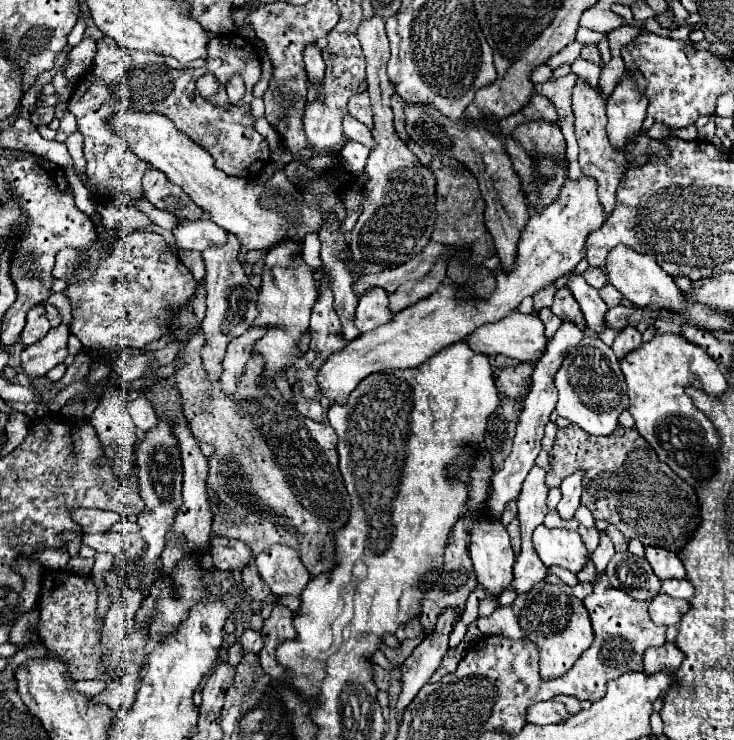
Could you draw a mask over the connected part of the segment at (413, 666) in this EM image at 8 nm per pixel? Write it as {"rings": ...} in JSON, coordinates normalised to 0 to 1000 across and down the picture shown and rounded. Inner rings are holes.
{"rings":[[[605,826],[605,831],[599,831],[589,858],[578,858],[575,869],[550,893],[550,901],[548,901],[548,939],[545,939],[542,953],[540,953],[542,974],[545,974],[553,953],[569,939],[575,926],[583,923],[589,909],[597,904],[602,888],[608,885],[610,861],[616,855],[616,847],[619,847],[621,836],[624,836],[624,826]]]}

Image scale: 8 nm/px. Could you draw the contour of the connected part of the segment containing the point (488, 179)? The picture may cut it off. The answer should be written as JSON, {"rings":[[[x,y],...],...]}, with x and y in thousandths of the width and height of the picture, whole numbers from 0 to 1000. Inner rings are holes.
{"rings":[[[550,139],[550,158],[556,185],[569,193],[578,207],[619,212],[651,242],[654,261],[662,272],[662,307],[670,315],[684,364],[692,369],[703,353],[708,312],[719,301],[722,285],[717,277],[717,266],[711,264],[708,242],[698,228],[695,212],[687,201],[687,193],[676,188],[662,172],[643,172],[643,164],[638,161],[608,161],[608,155],[599,155],[599,150],[594,150],[591,145],[578,145],[575,139]]]}

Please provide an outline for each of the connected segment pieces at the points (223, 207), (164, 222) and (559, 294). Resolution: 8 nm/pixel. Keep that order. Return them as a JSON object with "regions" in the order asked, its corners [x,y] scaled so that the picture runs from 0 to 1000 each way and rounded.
{"regions":[[[[172,147],[150,158],[147,169],[169,185],[169,191],[191,215],[223,231],[234,247],[245,250],[262,266],[262,272],[278,282],[281,293],[286,291],[292,301],[324,318],[332,334],[365,339],[387,320],[401,320],[411,326],[417,315],[433,315],[439,288],[417,277],[414,266],[390,239],[387,228],[379,228],[362,250],[311,239],[305,236],[305,231],[292,226],[283,204],[278,204],[270,193],[262,193],[262,188],[256,188],[248,177],[240,177],[237,166],[226,155],[218,155],[218,150],[202,153]]],[[[191,266],[185,274],[183,274],[183,280],[188,280],[191,285],[199,285],[199,291],[207,296],[207,301],[213,301],[213,304],[218,304],[221,309],[237,309],[240,307],[240,293],[234,291],[234,288],[229,288],[229,285],[218,285],[215,280],[207,280],[204,274],[199,274],[199,269],[196,266]]],[[[763,388],[755,399],[752,409],[752,423],[757,423],[763,431],[779,431],[785,439],[796,445],[796,428],[790,423],[790,415],[782,404],[782,399],[774,393],[774,388]]]]}

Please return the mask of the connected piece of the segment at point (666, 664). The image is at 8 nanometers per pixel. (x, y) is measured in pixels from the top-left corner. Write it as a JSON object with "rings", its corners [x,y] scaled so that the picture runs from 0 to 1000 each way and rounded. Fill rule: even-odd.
{"rings":[[[905,869],[899,874],[886,874],[877,882],[877,907],[894,909],[899,904],[921,907],[932,893],[932,882],[921,874],[921,869]]]}

